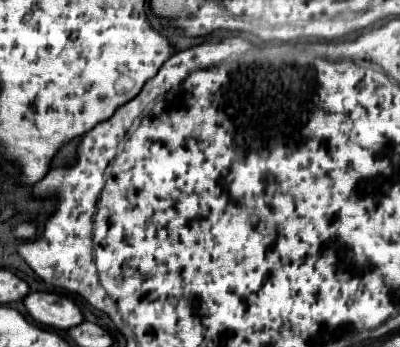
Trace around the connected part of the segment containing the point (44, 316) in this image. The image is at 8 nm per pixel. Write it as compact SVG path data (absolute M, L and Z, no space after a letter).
M30 292L24 296L22 304L32 320L42 326L64 330L82 322L78 306L58 292Z

